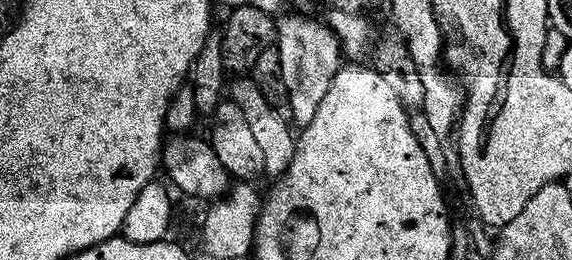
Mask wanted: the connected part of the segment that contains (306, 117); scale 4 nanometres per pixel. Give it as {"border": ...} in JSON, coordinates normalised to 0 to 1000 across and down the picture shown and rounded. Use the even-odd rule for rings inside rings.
{"border":[[[505,62],[490,69],[481,185],[491,215],[495,319],[505,369],[503,431],[512,431],[510,462],[521,485],[535,488],[551,458],[565,381],[572,381],[572,350],[579,350],[579,319],[586,319],[586,288],[600,258],[600,208],[593,150],[573,92],[559,96],[540,65]]]}

